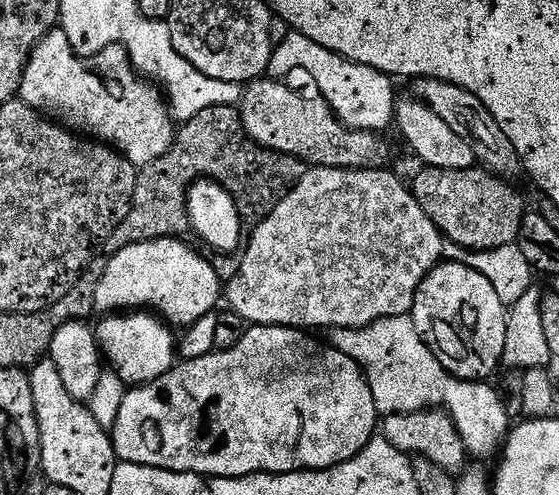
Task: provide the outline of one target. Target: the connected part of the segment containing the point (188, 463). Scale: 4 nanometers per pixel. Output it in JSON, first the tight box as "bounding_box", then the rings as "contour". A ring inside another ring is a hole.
{"bounding_box":[112,325,380,479],"contour":[[[250,325],[245,328],[239,343],[232,349],[213,350],[204,357],[182,359],[175,362],[168,373],[164,373],[156,381],[134,385],[127,390],[116,416],[112,438],[114,452],[124,463],[135,463],[145,467],[159,467],[165,471],[187,471],[193,475],[213,477],[215,479],[235,479],[245,475],[287,475],[293,471],[326,471],[330,467],[340,465],[352,457],[356,457],[366,448],[370,440],[375,438],[380,427],[380,416],[376,409],[376,401],[372,397],[372,389],[368,385],[366,375],[344,353],[334,347],[313,339],[313,334],[297,327],[264,327]]]}

